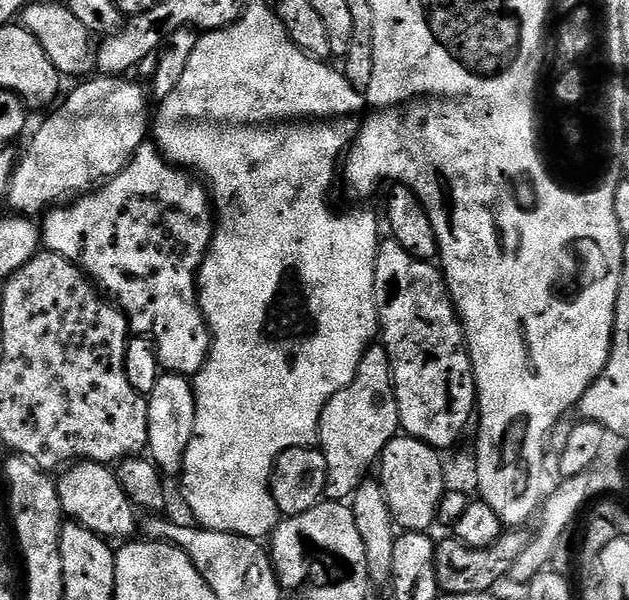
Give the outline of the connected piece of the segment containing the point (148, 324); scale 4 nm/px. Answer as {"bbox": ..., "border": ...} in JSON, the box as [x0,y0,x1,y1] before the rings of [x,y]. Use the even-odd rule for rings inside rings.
{"bbox":[41,143,217,379],"border":[[[144,143],[131,157],[131,162],[109,181],[91,190],[90,193],[82,194],[70,203],[64,203],[48,212],[41,221],[41,241],[52,253],[60,253],[65,259],[78,265],[92,282],[127,317],[130,332],[151,338],[159,350],[159,363],[166,372],[179,373],[182,377],[191,379],[203,369],[207,356],[211,354],[211,328],[203,318],[203,312],[199,306],[199,290],[197,288],[197,274],[203,266],[203,260],[207,257],[207,251],[211,247],[211,238],[215,236],[217,221],[213,216],[213,198],[208,186],[194,172],[188,171],[178,165],[171,164],[159,151],[158,145]]]}

